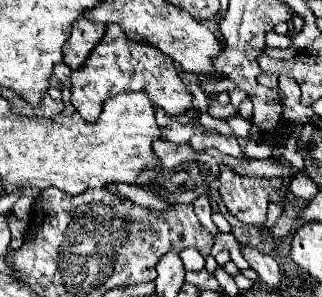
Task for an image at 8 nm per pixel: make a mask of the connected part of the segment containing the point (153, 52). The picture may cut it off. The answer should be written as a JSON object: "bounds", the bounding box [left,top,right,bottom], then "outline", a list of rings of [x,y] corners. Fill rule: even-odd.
{"bounds":[71,24,193,122],"outline":[[[107,24],[105,36],[95,46],[91,58],[81,70],[71,74],[71,84],[71,102],[77,114],[89,122],[99,118],[101,106],[107,98],[123,92],[145,92],[151,102],[163,108],[169,116],[183,116],[193,108],[193,96],[185,88],[175,62],[153,46],[131,42],[117,24]]]}

